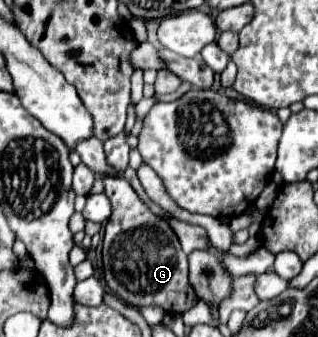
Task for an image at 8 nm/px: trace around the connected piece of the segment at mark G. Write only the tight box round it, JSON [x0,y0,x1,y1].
[102,175,198,313]

